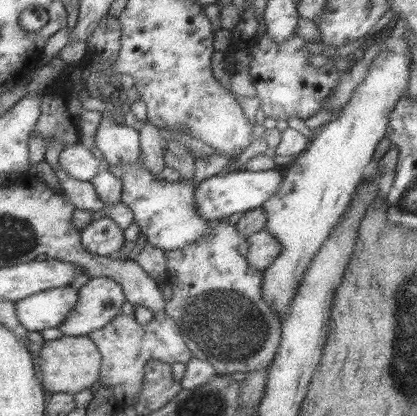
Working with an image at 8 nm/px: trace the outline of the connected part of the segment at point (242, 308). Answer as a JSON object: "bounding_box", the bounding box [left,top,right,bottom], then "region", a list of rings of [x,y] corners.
{"bounding_box":[162,218,280,376],"region":[[[223,218],[218,219],[204,235],[189,244],[178,249],[164,250],[171,298],[162,312],[179,327],[181,337],[192,357],[211,364],[217,376],[232,372],[253,372],[269,365],[280,342],[279,317],[269,309],[261,295],[263,274],[251,269],[245,257],[237,253],[240,238],[242,237],[236,231],[236,225],[229,223],[228,218]]]}

